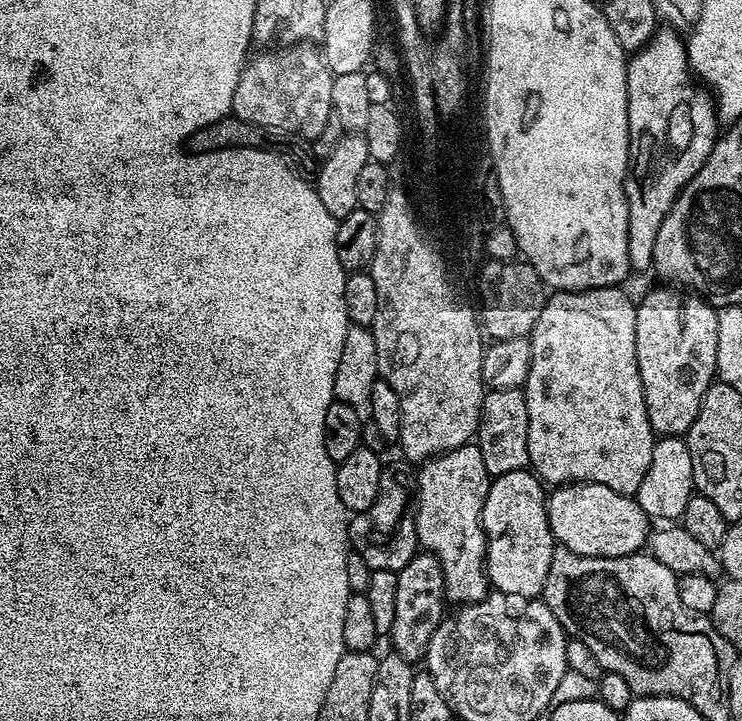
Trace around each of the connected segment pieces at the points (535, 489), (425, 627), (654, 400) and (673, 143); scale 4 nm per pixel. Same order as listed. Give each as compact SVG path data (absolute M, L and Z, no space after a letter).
M523 468L497 475L488 485L480 521L484 524L484 537L488 543L484 562L489 585L506 594L539 597L546 586L546 574L550 574L550 562L558 547L548 525L546 488L540 477Z
M418 552L397 575L396 612L388 638L392 640L393 651L416 664L427 657L434 631L444 619L445 579L436 556L425 552Z
M660 286L645 294L636 304L636 357L646 398L646 414L657 437L683 437L698 418L702 398L717 379L715 358L718 353L717 309L691 290L679 286Z
M668 26L653 32L644 47L631 53L626 74L626 98L630 161L628 179L624 181L628 203L628 267L633 273L647 273L652 267L654 241L658 239L658 230L666 214L670 214L670 206L674 206L680 191L688 185L690 178L694 178L694 174L698 174L698 170L702 170L706 158L712 153L712 147L718 139L718 121L713 97L697 83L688 67L688 51L684 49L681 33Z

